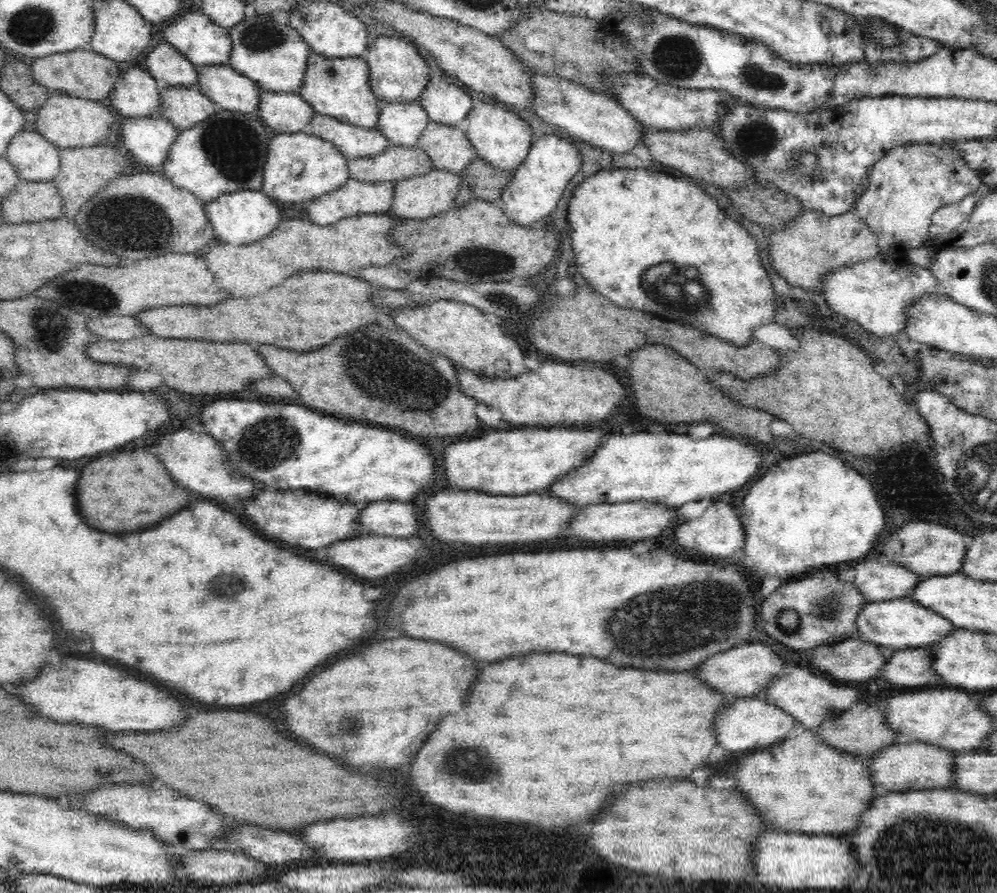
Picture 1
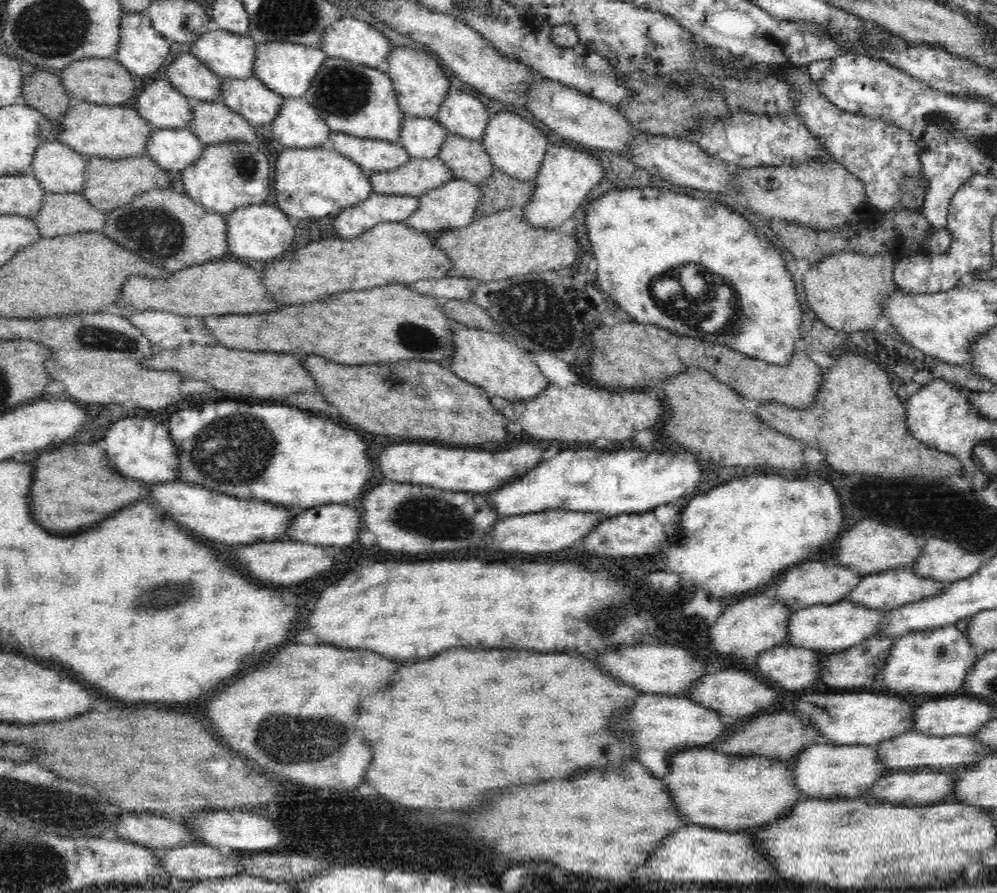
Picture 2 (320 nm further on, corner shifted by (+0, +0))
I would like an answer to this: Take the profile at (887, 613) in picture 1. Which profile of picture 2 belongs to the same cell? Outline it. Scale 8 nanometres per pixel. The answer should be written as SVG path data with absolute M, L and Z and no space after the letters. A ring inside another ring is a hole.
M848 600L793 609L786 626L785 643L808 647L819 654L835 654L872 637L884 622L883 613L880 609L870 609Z

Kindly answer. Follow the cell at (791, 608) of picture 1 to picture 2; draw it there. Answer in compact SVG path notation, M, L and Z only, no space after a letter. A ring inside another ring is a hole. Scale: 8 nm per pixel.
M769 593L744 598L742 602L736 602L726 610L722 610L722 614L716 619L716 624L710 626L708 630L710 636L708 646L712 646L712 650L720 656L755 660L764 650L785 643L786 626L792 610Z

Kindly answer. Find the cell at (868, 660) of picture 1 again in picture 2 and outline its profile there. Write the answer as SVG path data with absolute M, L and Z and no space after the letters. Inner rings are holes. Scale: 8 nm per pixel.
M783 643L756 656L758 674L786 690L800 690L818 682L819 652Z

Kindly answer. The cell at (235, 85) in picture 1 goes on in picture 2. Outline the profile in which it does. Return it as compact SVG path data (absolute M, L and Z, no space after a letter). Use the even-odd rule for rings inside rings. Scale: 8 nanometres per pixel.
M254 76L222 81L220 100L256 128L269 128L284 98Z

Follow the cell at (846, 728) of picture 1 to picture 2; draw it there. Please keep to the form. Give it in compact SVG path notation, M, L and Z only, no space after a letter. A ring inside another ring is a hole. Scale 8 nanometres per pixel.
M788 712L768 714L750 720L746 725L741 725L739 730L730 734L729 738L714 741L707 747L727 755L778 758L778 760L786 761L790 759L790 756L797 754L802 746L810 745L806 744L805 740L806 734L804 732L806 732L806 728L808 728L808 731L812 731L812 735L817 735L818 731L815 731L814 727L810 726L810 723L806 723L802 718L798 719L798 716Z

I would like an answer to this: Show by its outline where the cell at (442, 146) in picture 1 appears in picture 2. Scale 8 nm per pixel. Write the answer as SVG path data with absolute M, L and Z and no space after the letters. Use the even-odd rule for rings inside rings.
M448 134L439 150L439 157L456 179L464 179L478 186L494 171L493 162L481 140Z

